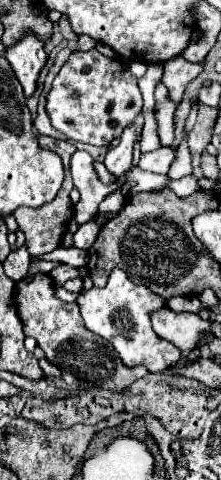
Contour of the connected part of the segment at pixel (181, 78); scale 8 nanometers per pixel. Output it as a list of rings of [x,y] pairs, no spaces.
[[[177,56],[169,62],[165,62],[163,68],[165,68],[163,80],[165,80],[165,86],[169,88],[169,96],[171,96],[173,102],[179,104],[181,98],[183,98],[185,86],[201,72],[203,62],[201,64],[191,64],[183,56]]]

